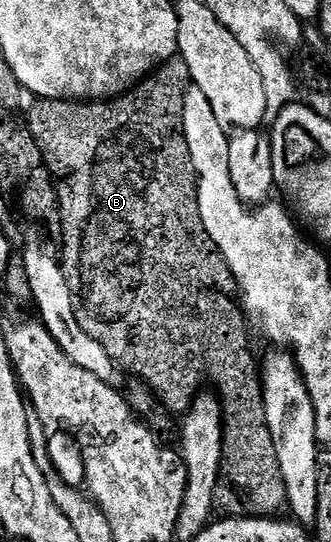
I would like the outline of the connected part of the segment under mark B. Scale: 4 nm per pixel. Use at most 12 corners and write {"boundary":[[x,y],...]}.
{"boundary":[[174,56],[34,101],[72,321],[173,416],[225,518],[287,506]]}

